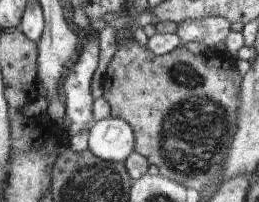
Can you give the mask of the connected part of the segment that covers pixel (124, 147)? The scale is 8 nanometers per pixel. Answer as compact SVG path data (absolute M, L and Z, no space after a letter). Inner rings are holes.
M109 117L91 124L89 150L108 162L124 162L134 152L134 131L121 118Z

